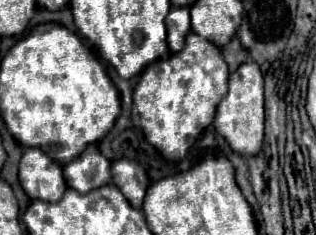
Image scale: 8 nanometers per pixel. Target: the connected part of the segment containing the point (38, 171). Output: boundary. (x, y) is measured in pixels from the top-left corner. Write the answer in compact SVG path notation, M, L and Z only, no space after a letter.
M24 149L20 159L20 185L30 199L60 201L66 191L62 167L46 157L42 149Z

